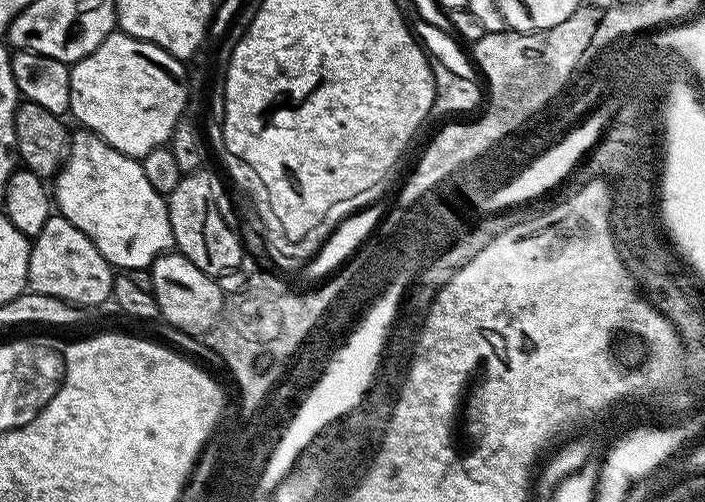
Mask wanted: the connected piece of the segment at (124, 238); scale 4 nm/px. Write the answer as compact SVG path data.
M80 126L71 133L68 159L54 183L55 211L74 222L113 269L151 269L157 256L173 247L168 201L150 186L140 160L114 150L87 128Z

